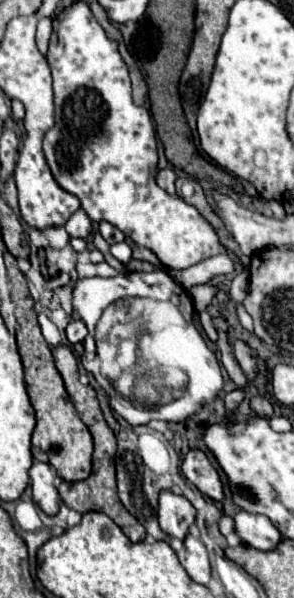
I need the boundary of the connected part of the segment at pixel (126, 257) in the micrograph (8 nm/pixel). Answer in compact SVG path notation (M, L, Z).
M125 242L113 244L110 247L111 254L124 265L132 259L132 249Z

